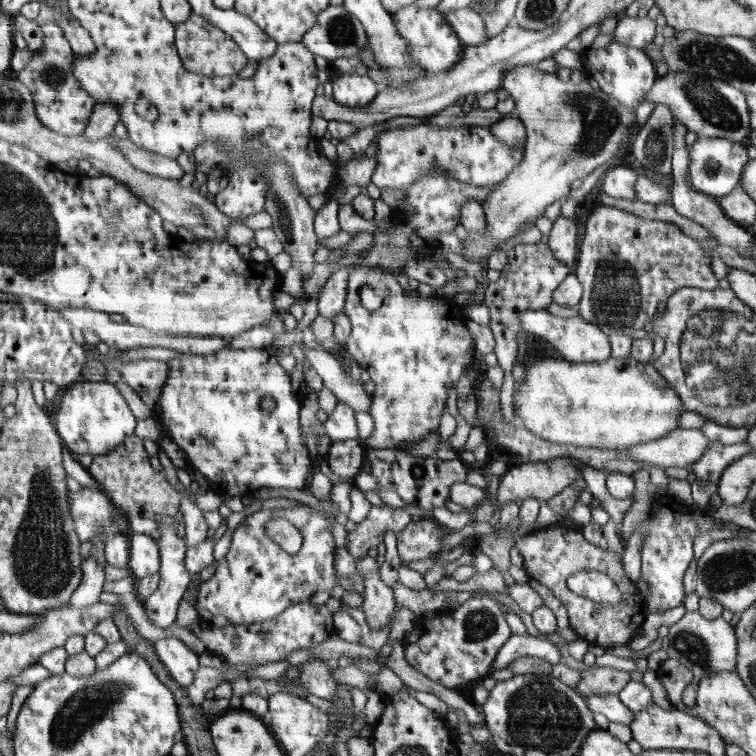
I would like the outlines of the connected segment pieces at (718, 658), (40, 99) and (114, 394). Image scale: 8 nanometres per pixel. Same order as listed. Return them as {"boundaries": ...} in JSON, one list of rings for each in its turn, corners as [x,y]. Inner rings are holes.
{"boundaries":[[[[686,612],[678,622],[669,626],[669,633],[663,638],[662,649],[668,652],[669,659],[676,660],[686,666],[693,675],[704,679],[706,676],[720,672],[733,672],[737,668],[738,657],[738,637],[736,629],[722,617],[716,619],[706,619],[699,612]]],[[[56,21],[41,23],[43,46],[41,52],[32,56],[30,63],[18,73],[21,81],[32,94],[38,119],[49,129],[64,136],[82,135],[94,114],[97,101],[81,88],[77,76],[72,74],[75,52],[62,27]]],[[[80,380],[61,391],[61,402],[56,412],[56,428],[64,439],[64,444],[76,457],[83,454],[98,456],[106,454],[134,433],[136,417],[128,408],[124,396],[116,386],[104,381]]]]}

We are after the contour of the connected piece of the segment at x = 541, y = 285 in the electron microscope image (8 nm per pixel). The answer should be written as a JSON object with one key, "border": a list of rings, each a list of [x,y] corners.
{"border":[[[517,240],[512,249],[507,251],[508,263],[500,271],[500,277],[496,281],[489,281],[484,293],[485,305],[490,310],[489,326],[496,338],[496,353],[499,366],[504,370],[505,375],[512,374],[512,366],[518,354],[517,334],[523,331],[520,322],[520,314],[528,310],[547,310],[554,302],[554,290],[560,283],[574,271],[573,266],[566,266],[554,258],[554,252],[548,244],[527,244]]]}

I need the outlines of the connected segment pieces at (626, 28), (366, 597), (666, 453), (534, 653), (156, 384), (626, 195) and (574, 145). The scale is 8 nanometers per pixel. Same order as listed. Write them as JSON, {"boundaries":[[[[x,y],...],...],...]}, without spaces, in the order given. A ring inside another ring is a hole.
{"boundaries":[[[[624,17],[617,22],[614,32],[607,39],[633,48],[646,49],[656,38],[656,21],[648,17]]],[[[366,555],[364,559],[356,561],[356,571],[365,578],[365,591],[363,596],[364,615],[370,629],[382,630],[395,614],[397,603],[393,590],[386,586],[379,576],[379,566],[374,558]]],[[[676,428],[668,436],[621,450],[630,453],[636,461],[644,461],[646,466],[684,469],[695,463],[711,443],[700,429]]],[[[544,635],[512,636],[496,656],[492,671],[508,669],[512,662],[523,657],[538,657],[552,665],[562,663],[560,649]]],[[[154,359],[113,361],[110,366],[119,370],[121,380],[128,383],[151,409],[158,404],[168,380],[168,362]]],[[[619,164],[610,168],[606,175],[602,186],[606,195],[628,201],[637,200],[635,185],[640,175],[634,169],[625,164]]],[[[535,65],[518,66],[510,68],[501,81],[501,87],[510,93],[514,99],[514,110],[519,113],[518,118],[525,126],[527,133],[527,148],[524,150],[524,159],[515,170],[511,172],[507,180],[493,188],[492,196],[488,202],[483,203],[486,213],[486,230],[482,234],[469,232],[468,238],[463,243],[463,256],[467,260],[483,262],[488,260],[491,254],[498,250],[498,244],[513,237],[520,227],[525,224],[534,224],[539,216],[542,216],[547,206],[556,201],[564,201],[569,194],[570,184],[578,179],[586,179],[588,174],[594,172],[598,166],[602,166],[612,156],[618,154],[622,144],[631,144],[634,132],[641,130],[631,128],[636,119],[636,111],[628,106],[620,104],[608,94],[595,86],[589,79],[582,80],[580,84],[574,84],[571,80],[564,82],[556,74],[541,72]]]]}

